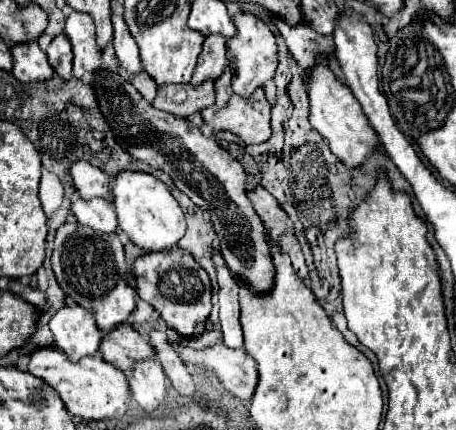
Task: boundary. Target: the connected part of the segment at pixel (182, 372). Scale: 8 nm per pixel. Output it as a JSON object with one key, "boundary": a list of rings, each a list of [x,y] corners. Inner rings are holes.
{"boundary":[[[151,331],[151,345],[157,351],[157,359],[161,361],[165,375],[169,377],[171,385],[175,387],[177,393],[185,395],[185,397],[193,397],[195,395],[195,383],[185,367],[185,363],[179,359],[175,347],[167,341],[167,335],[163,331]]]}

